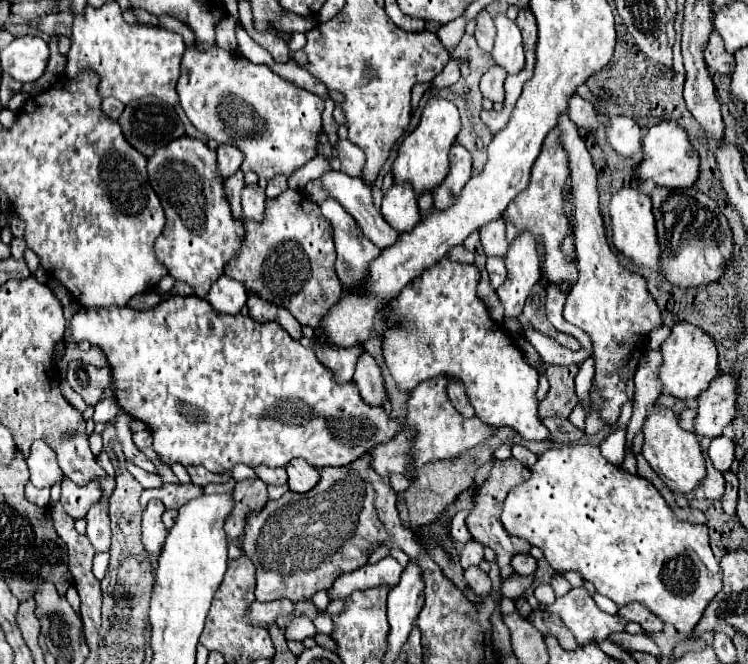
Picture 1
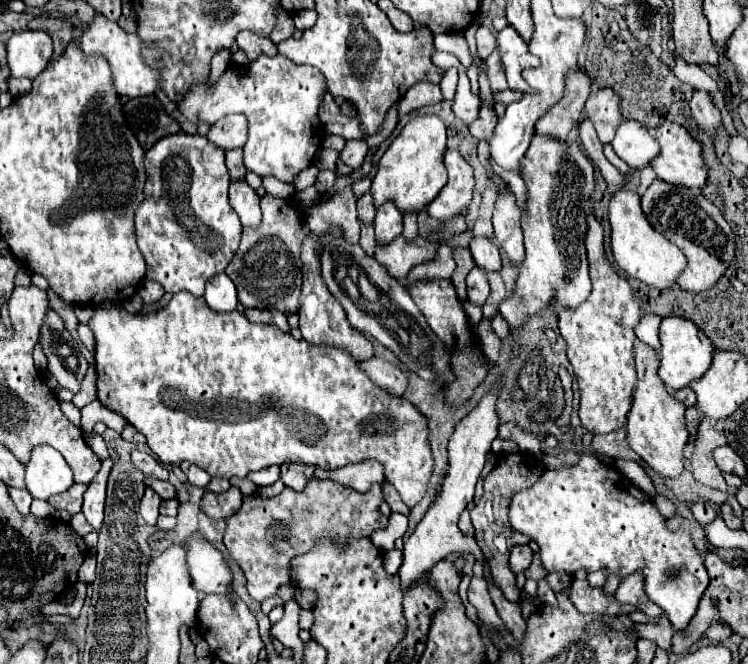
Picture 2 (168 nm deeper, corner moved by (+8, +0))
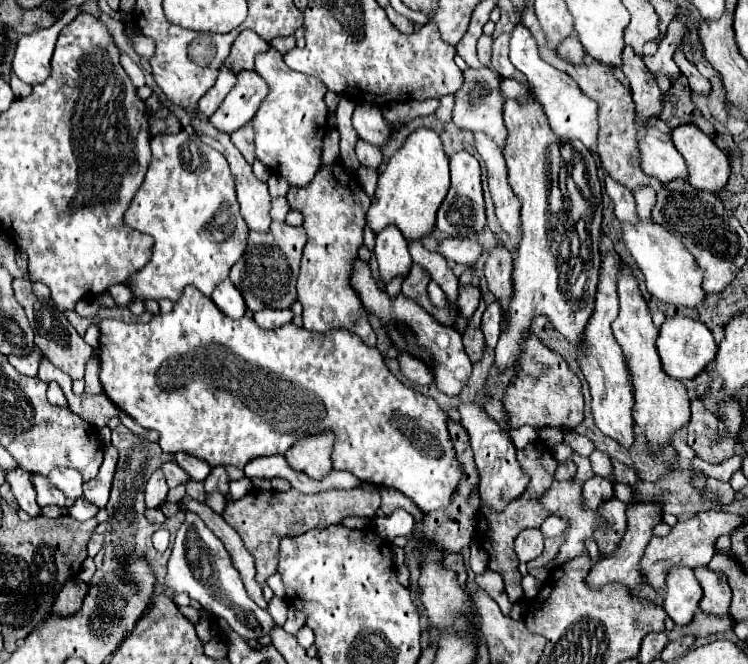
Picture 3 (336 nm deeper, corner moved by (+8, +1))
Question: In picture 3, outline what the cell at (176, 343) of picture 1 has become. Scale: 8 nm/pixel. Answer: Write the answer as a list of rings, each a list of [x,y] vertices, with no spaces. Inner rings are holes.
[[[192,286],[184,290],[180,300],[174,302],[174,308],[168,314],[158,314],[146,324],[142,322],[126,324],[126,322],[112,320],[112,318],[106,318],[100,322],[100,382],[102,382],[104,394],[122,412],[132,416],[142,428],[150,428],[160,434],[158,444],[166,454],[186,452],[200,460],[206,460],[212,468],[232,464],[242,470],[252,458],[286,454],[298,440],[332,432],[334,434],[334,446],[332,446],[332,468],[334,470],[348,470],[362,482],[368,482],[380,488],[400,490],[404,496],[414,500],[414,504],[422,512],[432,512],[432,510],[440,510],[448,506],[450,494],[460,480],[460,468],[454,458],[454,448],[452,448],[452,442],[446,430],[446,414],[440,410],[440,406],[432,398],[422,396],[420,392],[398,382],[396,376],[386,368],[382,354],[376,348],[366,346],[364,342],[360,342],[360,338],[356,338],[356,334],[348,334],[346,330],[332,330],[326,334],[318,334],[318,332],[308,332],[304,328],[298,328],[294,324],[286,324],[274,330],[262,330],[252,318],[242,316],[238,320],[232,320],[224,316],[208,296],[200,294],[200,290]]]

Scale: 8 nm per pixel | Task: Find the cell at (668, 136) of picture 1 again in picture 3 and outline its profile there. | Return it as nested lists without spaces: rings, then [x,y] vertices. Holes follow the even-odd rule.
[[[696,126],[672,128],[672,142],[688,166],[688,182],[698,190],[718,192],[726,186],[730,164],[726,154]]]

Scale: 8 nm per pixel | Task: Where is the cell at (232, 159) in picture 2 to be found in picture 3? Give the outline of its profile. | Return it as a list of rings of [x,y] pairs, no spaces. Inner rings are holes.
[[[252,124],[242,126],[240,130],[236,130],[236,134],[230,136],[232,144],[240,150],[240,154],[246,158],[248,164],[252,164],[254,158],[254,132],[252,132]]]

